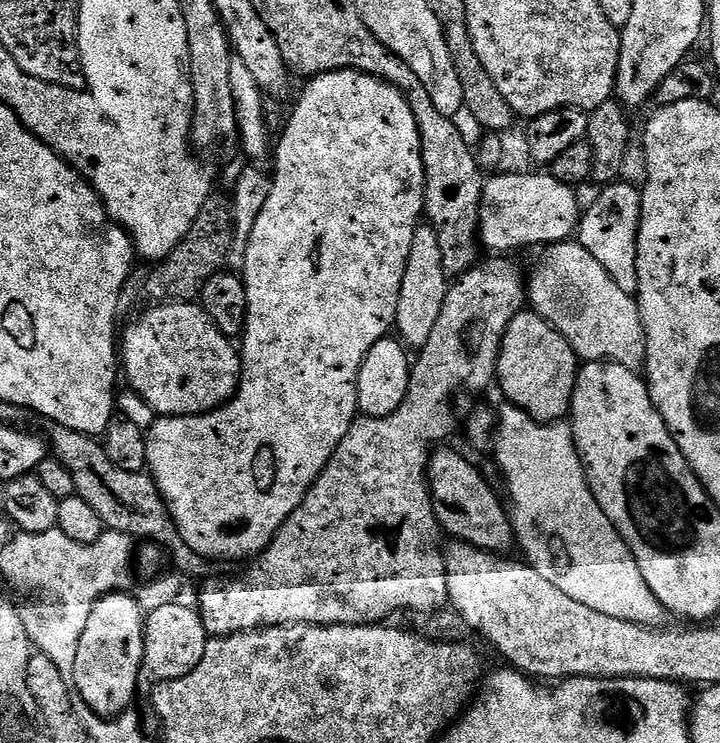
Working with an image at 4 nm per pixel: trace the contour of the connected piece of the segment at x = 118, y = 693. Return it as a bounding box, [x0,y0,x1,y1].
[70,591,145,718]

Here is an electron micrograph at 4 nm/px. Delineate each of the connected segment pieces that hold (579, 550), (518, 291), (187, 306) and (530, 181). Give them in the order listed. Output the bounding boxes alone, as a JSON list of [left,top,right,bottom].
[[494,406,666,628],[198,258,526,638],[122,303,240,416],[479,174,582,254]]

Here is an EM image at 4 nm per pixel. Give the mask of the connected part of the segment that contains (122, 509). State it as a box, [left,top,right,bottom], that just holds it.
[50,424,177,546]

